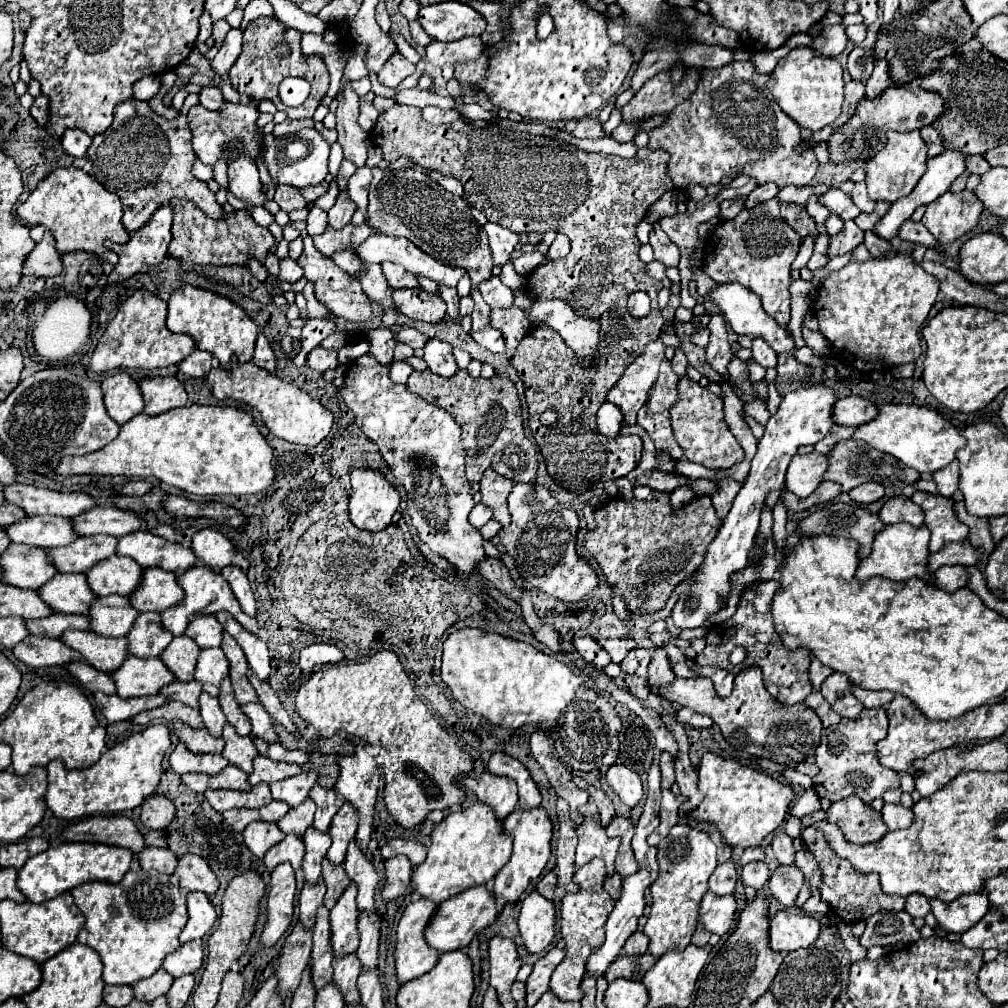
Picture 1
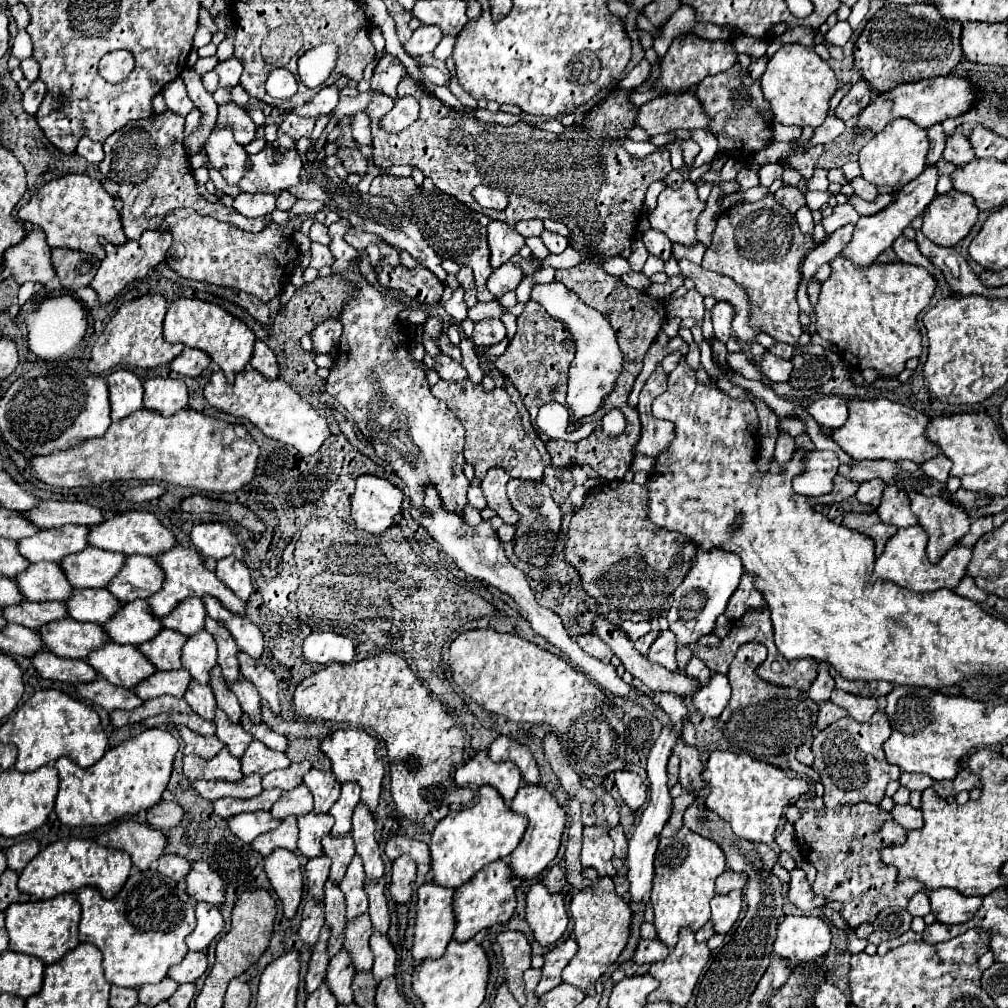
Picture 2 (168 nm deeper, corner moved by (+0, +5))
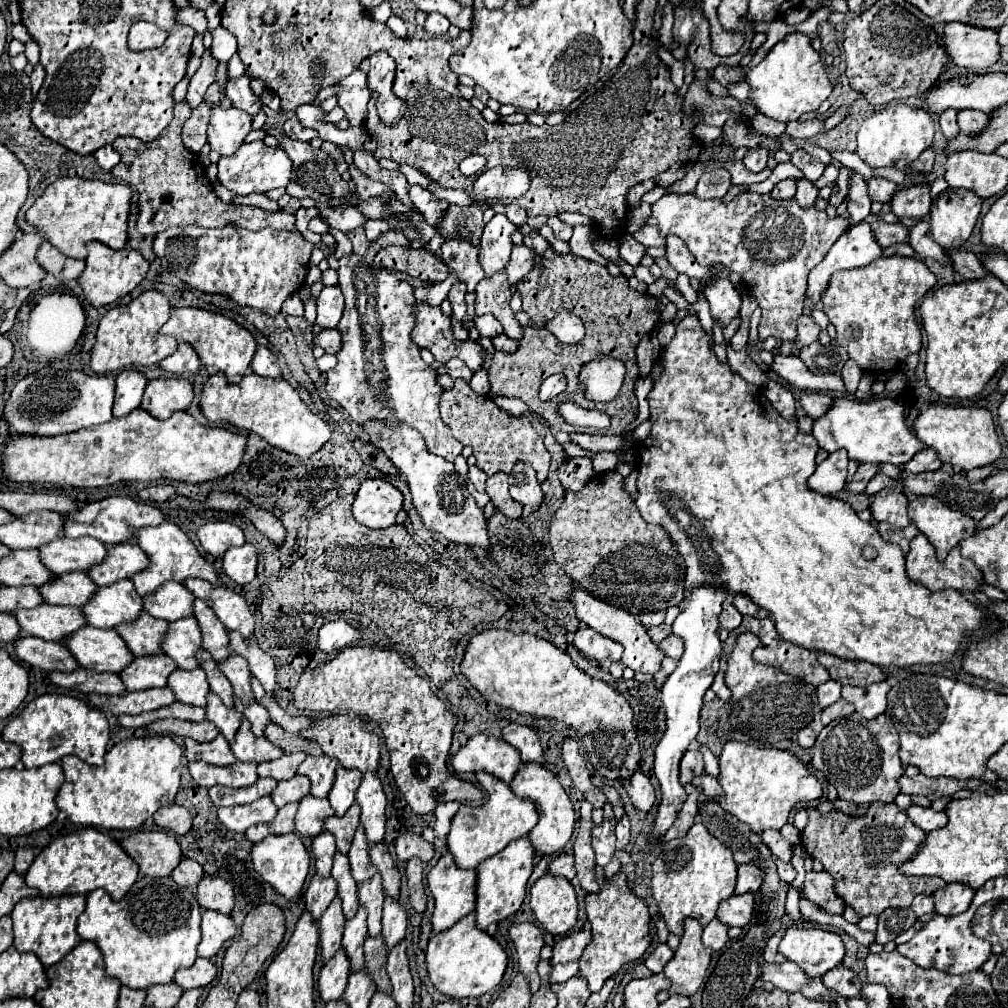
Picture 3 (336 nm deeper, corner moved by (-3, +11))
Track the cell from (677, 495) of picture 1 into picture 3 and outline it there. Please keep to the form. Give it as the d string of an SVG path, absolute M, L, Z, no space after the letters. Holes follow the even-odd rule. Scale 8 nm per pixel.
M686 315L676 325L676 335L660 357L664 373L662 373L658 385L654 385L648 395L650 397L650 419L654 421L652 433L644 441L642 449L640 449L640 445L634 445L636 453L640 455L636 507L638 507L640 515L644 517L644 521L662 525L670 533L676 549L682 553L682 557L686 561L686 589L692 589L694 585L700 585L700 583L716 583L716 585L726 585L732 595L746 593L750 599L756 601L756 605L760 605L762 609L768 609L772 613L778 635L784 641L790 641L790 643L810 649L810 651L824 651L824 653L836 655L844 661L868 661L872 665L882 665L882 667L938 665L938 663L950 661L958 653L960 643L966 637L970 637L974 631L986 627L986 623L988 623L986 615L974 603L970 603L960 591L944 589L944 591L932 593L924 585L910 581L906 577L906 573L900 571L900 551L902 549L882 541L878 529L874 525L862 521L848 503L810 491L806 485L806 479L816 469L814 459L816 459L816 451L818 451L814 437L800 433L800 429L796 427L796 421L786 421L784 417L780 417L760 389L746 383L740 375L734 375L728 365L718 363L716 355L710 351L710 341L712 339L704 333L698 317L694 317L694 315ZM864 547L874 547L876 557L866 559L862 553Z

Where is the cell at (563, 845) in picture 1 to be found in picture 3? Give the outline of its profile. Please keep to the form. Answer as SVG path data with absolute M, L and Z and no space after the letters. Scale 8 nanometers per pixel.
M580 819L578 835L574 841L574 859L578 871L578 883L586 893L598 893L598 883L594 879L594 851L590 845L590 831L594 823L590 819Z

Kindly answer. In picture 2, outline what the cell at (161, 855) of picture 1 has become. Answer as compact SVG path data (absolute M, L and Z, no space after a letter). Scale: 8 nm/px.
M163 855L163 859L157 861L157 871L175 881L181 881L185 879L187 871L191 871L191 863L179 855Z

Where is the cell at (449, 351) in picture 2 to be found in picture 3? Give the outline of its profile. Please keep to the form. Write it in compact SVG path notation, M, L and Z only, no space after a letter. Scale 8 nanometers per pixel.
M416 305L416 325L412 329L412 339L418 347L428 347L442 365L452 357L462 359L472 371L482 365L482 347L476 341L458 341L452 335L450 317L446 317L440 307Z

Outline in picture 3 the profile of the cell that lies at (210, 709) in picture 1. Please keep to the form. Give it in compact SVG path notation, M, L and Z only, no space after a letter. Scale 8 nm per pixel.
M176 669L170 675L168 685L180 703L206 707L206 695L210 693L210 687L206 681L206 673L202 669L194 669L194 671Z

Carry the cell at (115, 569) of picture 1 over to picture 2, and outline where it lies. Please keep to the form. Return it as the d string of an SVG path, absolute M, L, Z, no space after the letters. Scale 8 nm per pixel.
M87 547L67 559L59 561L67 581L73 587L107 587L107 583L119 573L125 557L113 551Z

